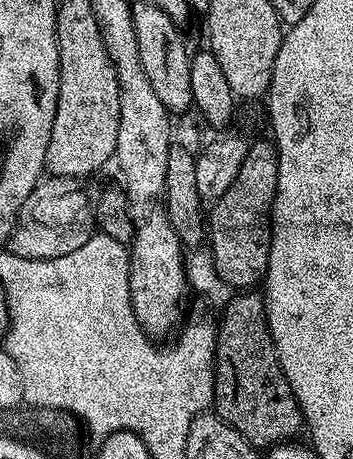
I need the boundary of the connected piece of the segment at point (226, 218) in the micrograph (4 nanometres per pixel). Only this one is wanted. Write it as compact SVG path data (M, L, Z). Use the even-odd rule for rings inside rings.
M263 139L248 144L245 163L241 163L237 179L233 179L229 191L217 198L209 209L209 248L213 263L217 275L235 291L258 286L269 263L271 204L277 191L279 151L270 140L259 140Z

